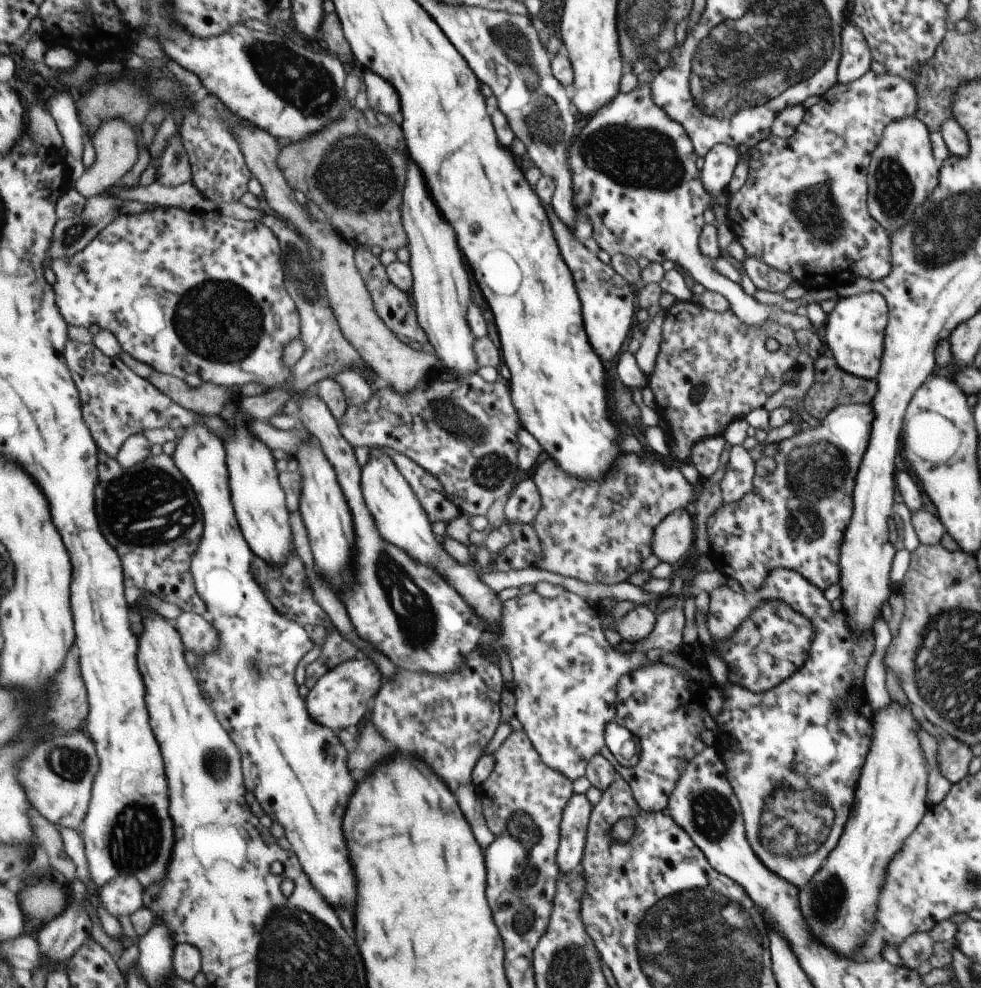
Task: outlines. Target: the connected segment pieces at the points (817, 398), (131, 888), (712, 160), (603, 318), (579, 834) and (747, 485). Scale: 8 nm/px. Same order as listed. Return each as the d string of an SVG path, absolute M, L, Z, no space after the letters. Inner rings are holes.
M829 354L819 356L815 362L815 370L813 370L813 384L811 388L805 392L803 398L803 408L807 414L811 414L817 420L823 420L831 410L835 410L837 406L849 406L849 404L871 404L875 394L877 394L877 382L875 380L861 380L857 376L847 374L845 370L841 370L835 364L835 358Z
M123 876L103 886L105 906L115 916L133 916L145 906L145 886L137 876Z
M717 144L707 152L707 156L703 158L701 182L705 190L711 192L713 198L727 192L727 186L735 176L739 160L741 160L741 150L727 144Z
M551 212L551 222L555 222L555 234L559 234L559 246L563 246L563 258L567 258L567 266L575 270L575 282L577 282L577 290L583 306L583 318L587 318L587 324L585 324L587 338L591 338L589 342L591 346L595 346L599 358L607 362L619 354L623 340L627 338L627 332L631 328L633 312L635 312L633 292L627 280L619 276L609 264L601 264L597 256L591 250L587 250L587 246L579 242L561 220L555 218L553 212Z
M573 794L569 804L565 806L559 832L559 850L555 854L559 874L583 872L581 860L587 844L587 826L591 810L593 806L587 802L585 794Z
M733 446L729 452L729 462L721 480L723 506L737 502L747 492L751 492L755 478L755 462L749 458L749 450L743 446Z

